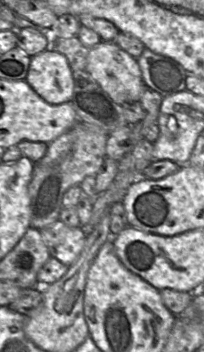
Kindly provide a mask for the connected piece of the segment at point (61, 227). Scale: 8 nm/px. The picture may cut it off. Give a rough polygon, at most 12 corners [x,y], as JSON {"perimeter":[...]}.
{"perimeter":[[60,220],[40,230],[50,257],[70,267],[84,228]]}

